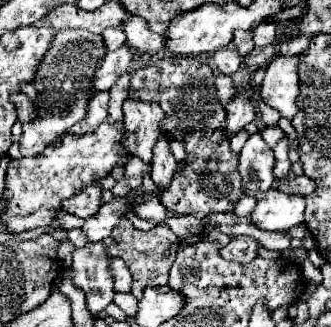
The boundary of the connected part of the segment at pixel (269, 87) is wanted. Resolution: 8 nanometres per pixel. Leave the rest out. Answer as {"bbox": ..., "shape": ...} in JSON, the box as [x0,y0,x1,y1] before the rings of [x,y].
{"bbox":[260,56,300,120],"shape":[[[278,56],[266,70],[264,82],[260,86],[260,98],[270,108],[278,110],[282,118],[292,120],[298,112],[296,96],[298,86],[298,62],[300,56]]]}

